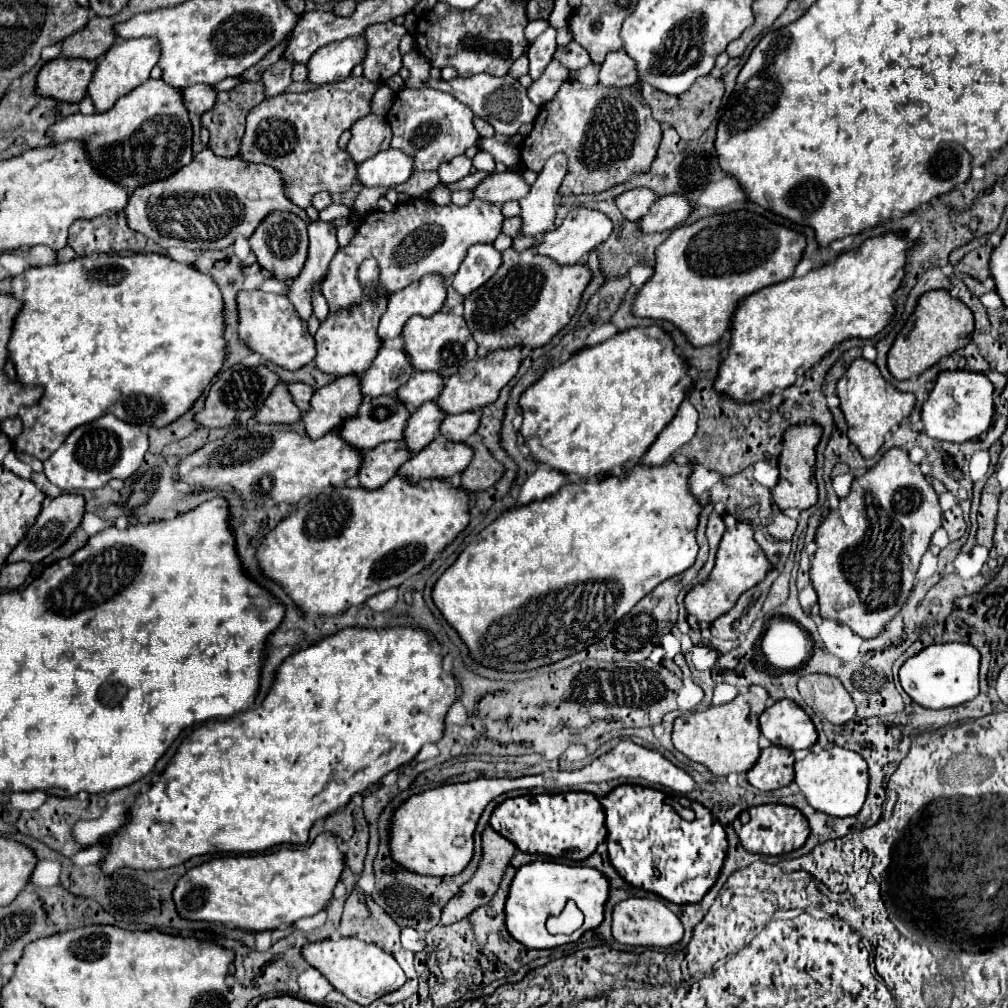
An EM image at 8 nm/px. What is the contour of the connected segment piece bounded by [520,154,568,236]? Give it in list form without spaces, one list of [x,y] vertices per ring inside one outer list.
[[[554,154],[538,174],[538,180],[532,184],[532,190],[526,198],[520,200],[522,206],[522,234],[538,236],[546,228],[554,226],[558,190],[568,174],[568,158],[564,154]]]

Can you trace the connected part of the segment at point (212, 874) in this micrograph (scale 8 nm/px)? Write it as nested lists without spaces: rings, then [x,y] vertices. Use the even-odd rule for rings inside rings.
[[[322,832],[316,840],[304,850],[278,850],[268,854],[252,854],[252,856],[228,856],[216,858],[206,864],[200,864],[188,870],[174,890],[174,902],[178,914],[188,920],[208,920],[208,922],[222,922],[230,924],[248,932],[260,930],[276,930],[284,924],[294,924],[304,916],[314,916],[326,908],[326,904],[334,898],[334,888],[340,882],[344,872],[344,852],[338,848],[336,836],[330,832]]]

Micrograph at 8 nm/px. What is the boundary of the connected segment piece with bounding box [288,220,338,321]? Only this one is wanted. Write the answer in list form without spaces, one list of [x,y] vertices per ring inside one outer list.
[[[310,222],[308,224],[308,236],[310,236],[310,248],[308,248],[308,260],[304,264],[304,270],[298,278],[294,278],[290,286],[290,302],[294,304],[300,318],[308,321],[312,316],[312,304],[310,304],[310,292],[318,286],[318,282],[326,276],[328,264],[332,256],[338,252],[336,242],[336,226],[330,222]]]

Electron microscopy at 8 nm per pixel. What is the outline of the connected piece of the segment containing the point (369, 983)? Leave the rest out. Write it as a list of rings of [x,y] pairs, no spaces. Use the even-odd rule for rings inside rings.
[[[328,938],[322,942],[312,942],[302,948],[302,956],[310,966],[320,970],[340,994],[362,1006],[368,1006],[384,994],[398,990],[406,982],[404,970],[398,966],[392,954],[384,952],[376,944],[360,942],[358,938]]]

